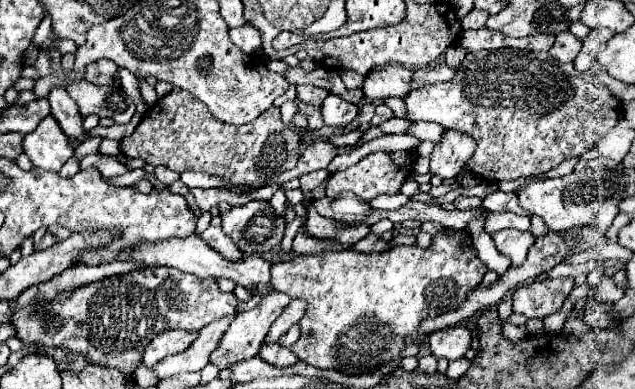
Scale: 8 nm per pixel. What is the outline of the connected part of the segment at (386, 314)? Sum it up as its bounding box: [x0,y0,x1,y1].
[270,232,486,372]

